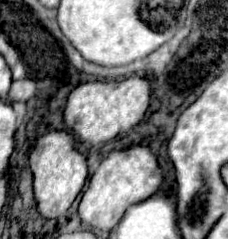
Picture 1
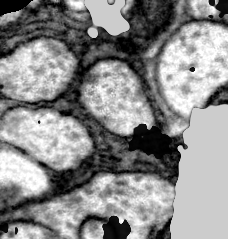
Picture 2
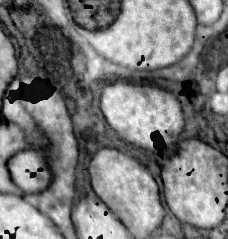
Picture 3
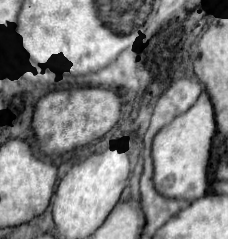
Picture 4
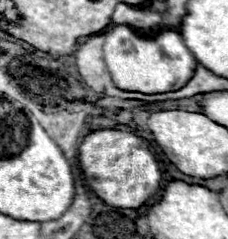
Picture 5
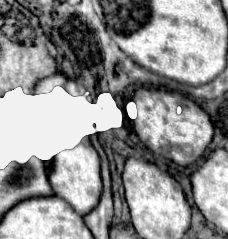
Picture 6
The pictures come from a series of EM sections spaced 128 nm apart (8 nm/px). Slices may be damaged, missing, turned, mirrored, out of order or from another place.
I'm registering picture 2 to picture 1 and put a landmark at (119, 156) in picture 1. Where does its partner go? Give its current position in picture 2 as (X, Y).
(80, 138)

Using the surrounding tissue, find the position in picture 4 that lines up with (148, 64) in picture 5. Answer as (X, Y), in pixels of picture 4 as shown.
(167, 158)

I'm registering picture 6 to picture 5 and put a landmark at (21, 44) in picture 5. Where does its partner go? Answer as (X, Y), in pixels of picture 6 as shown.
(35, 32)

